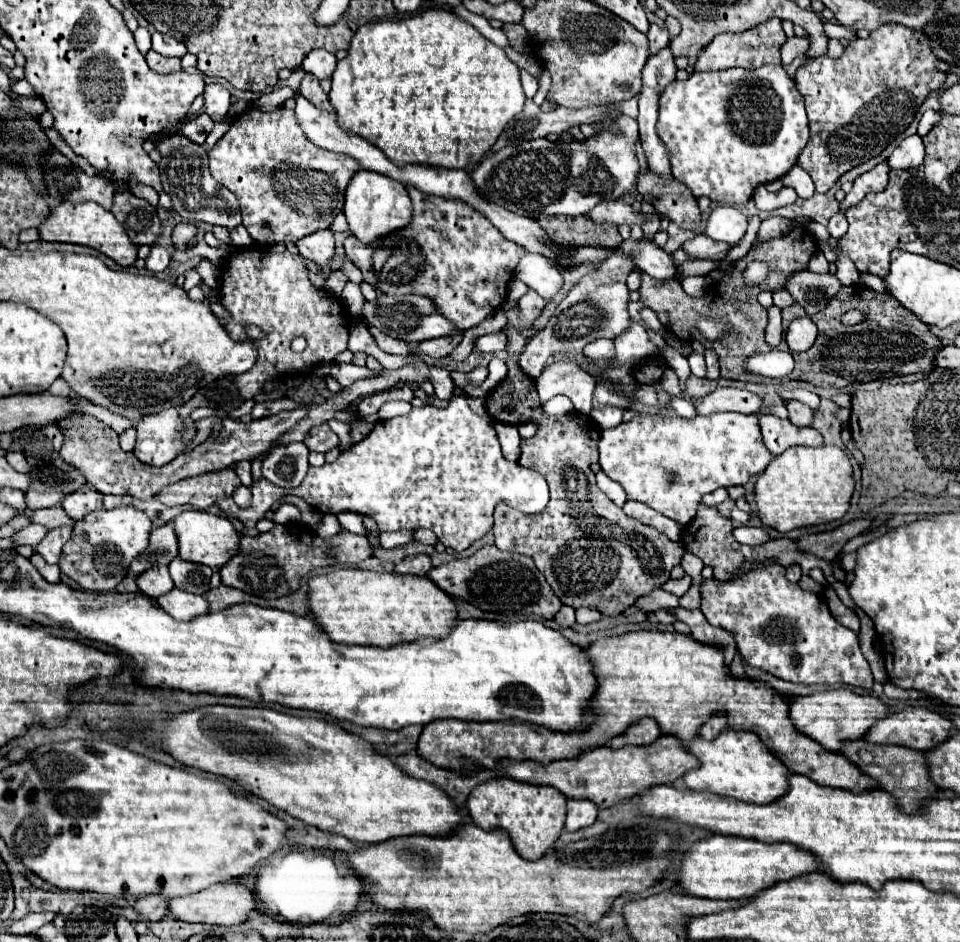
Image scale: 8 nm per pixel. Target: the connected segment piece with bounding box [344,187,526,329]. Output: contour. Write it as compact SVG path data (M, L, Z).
M412 187L408 195L414 205L410 225L374 243L362 243L350 235L344 241L346 255L362 271L364 283L370 283L380 293L426 295L436 303L442 315L462 329L482 323L506 301L514 267L526 249L506 239L484 215L462 201L426 195Z

